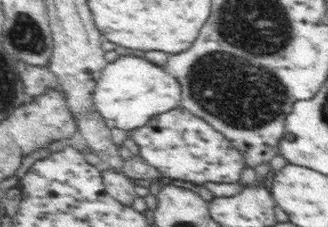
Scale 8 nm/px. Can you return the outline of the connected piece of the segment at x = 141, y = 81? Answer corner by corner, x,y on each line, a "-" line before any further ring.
120,56
110,62
101,72
93,92
93,105
97,113
110,128
122,128
130,132
146,125
152,118
180,107
181,86
175,76
168,74
164,67
156,66
138,56

